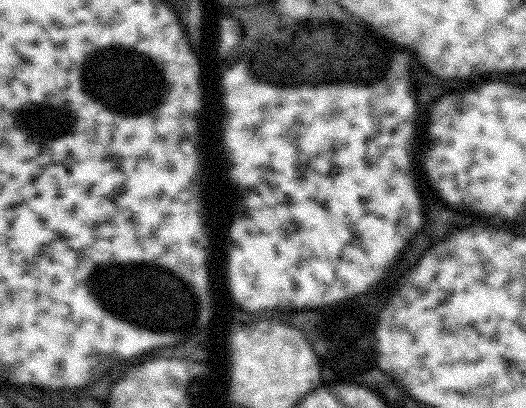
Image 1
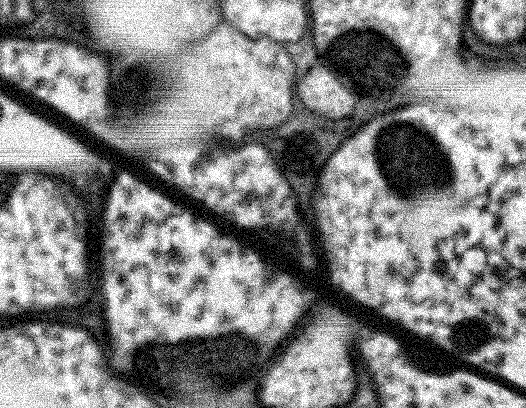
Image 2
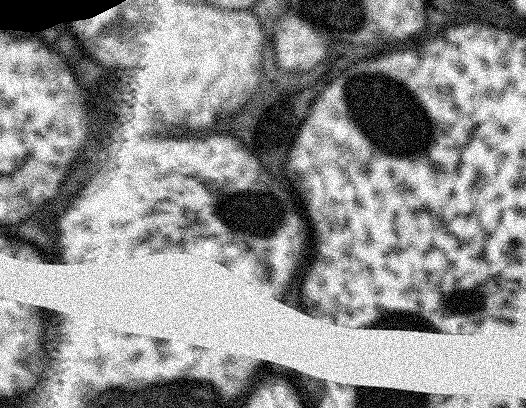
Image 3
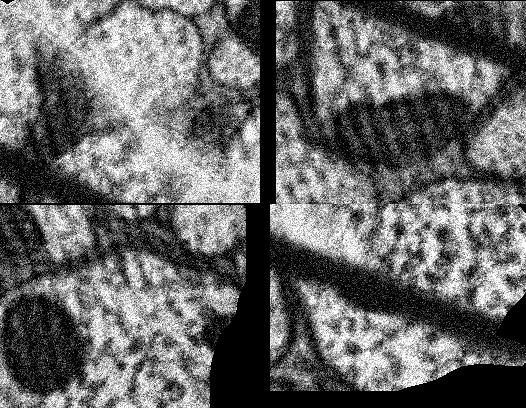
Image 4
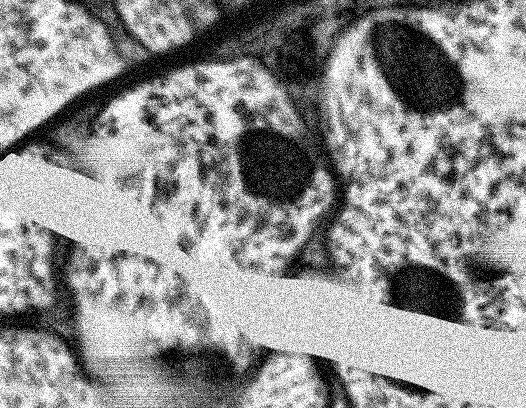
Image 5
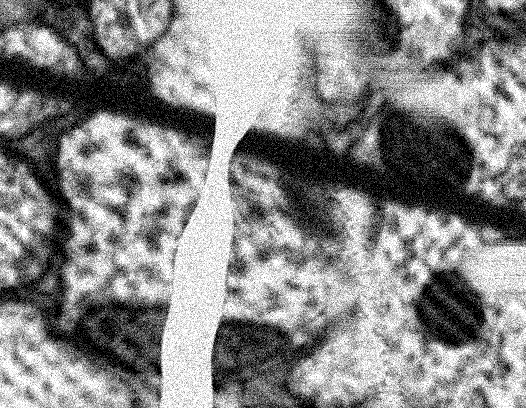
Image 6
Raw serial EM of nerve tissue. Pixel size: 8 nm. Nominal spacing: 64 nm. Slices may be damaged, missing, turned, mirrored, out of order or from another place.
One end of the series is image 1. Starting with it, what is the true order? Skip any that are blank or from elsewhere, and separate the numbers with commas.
1, 6, 3, 5, 4, 2

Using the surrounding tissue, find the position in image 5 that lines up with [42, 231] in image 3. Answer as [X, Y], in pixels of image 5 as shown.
[76, 133]

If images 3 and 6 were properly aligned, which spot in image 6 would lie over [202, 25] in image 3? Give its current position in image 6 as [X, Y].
[193, 41]

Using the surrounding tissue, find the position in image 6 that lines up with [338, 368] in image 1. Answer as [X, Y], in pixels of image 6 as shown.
[134, 71]

